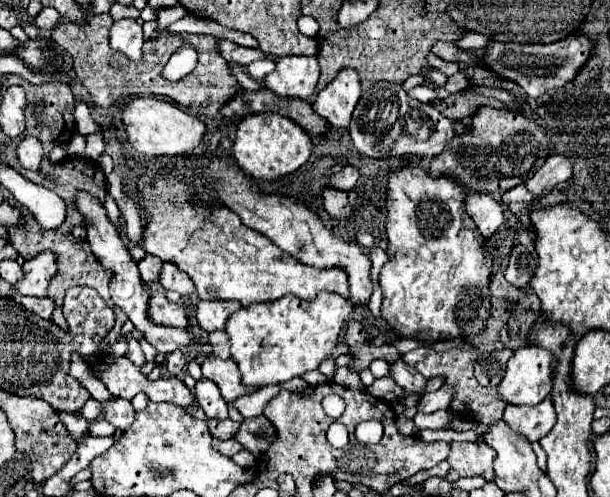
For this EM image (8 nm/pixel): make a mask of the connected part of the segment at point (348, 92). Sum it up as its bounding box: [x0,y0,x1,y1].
[313,69,361,129]

